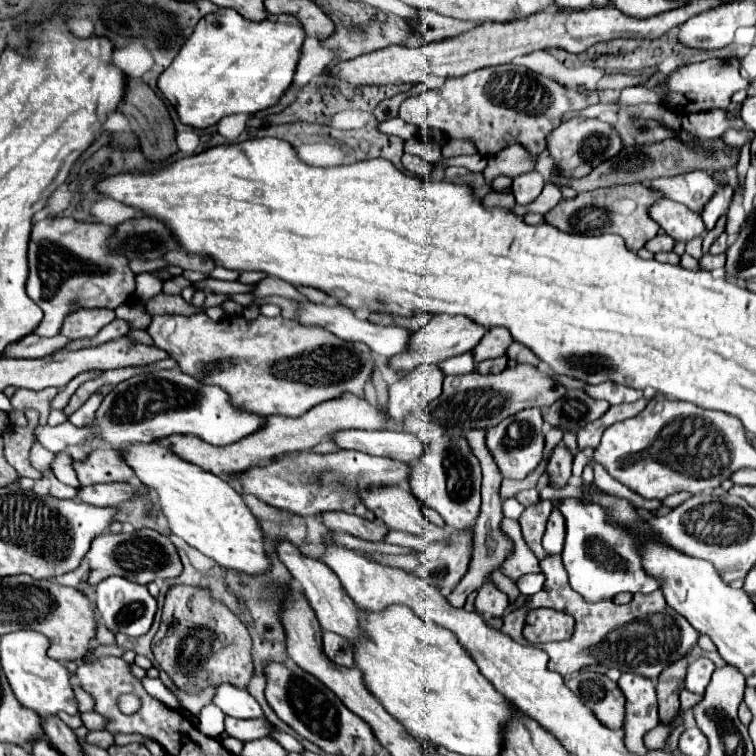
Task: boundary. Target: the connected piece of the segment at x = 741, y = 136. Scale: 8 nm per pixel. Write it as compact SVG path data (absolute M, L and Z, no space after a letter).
M730 128L728 132L724 132L722 134L724 136L724 142L726 144L730 144L730 146L736 146L736 148L740 148L742 144L746 144L748 140L752 140L752 132L748 130L748 128Z

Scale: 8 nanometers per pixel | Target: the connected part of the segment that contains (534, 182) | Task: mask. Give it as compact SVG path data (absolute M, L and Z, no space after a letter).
M538 170L520 174L512 180L512 192L514 192L518 204L534 202L538 198L538 194L542 192L542 188L544 188L544 178Z

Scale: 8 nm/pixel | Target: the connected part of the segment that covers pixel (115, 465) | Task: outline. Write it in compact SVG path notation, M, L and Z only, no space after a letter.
M114 448L92 450L86 460L72 460L82 486L98 482L130 482L134 470L122 460L122 452Z

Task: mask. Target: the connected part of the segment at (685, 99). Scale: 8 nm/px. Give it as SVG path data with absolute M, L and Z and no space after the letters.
M728 56L728 58L710 58L710 60L704 60L704 62L694 62L694 64L684 64L682 68L674 70L672 74L662 74L662 72L654 72L646 84L640 84L640 86L646 86L648 90L654 90L654 92L662 92L666 90L666 106L670 108L676 108L678 112L684 110L684 112L708 112L708 110L716 110L716 108L722 108L726 110L730 106L730 98L736 90L742 90L748 86L748 80L744 80L740 76L740 60L736 56Z

